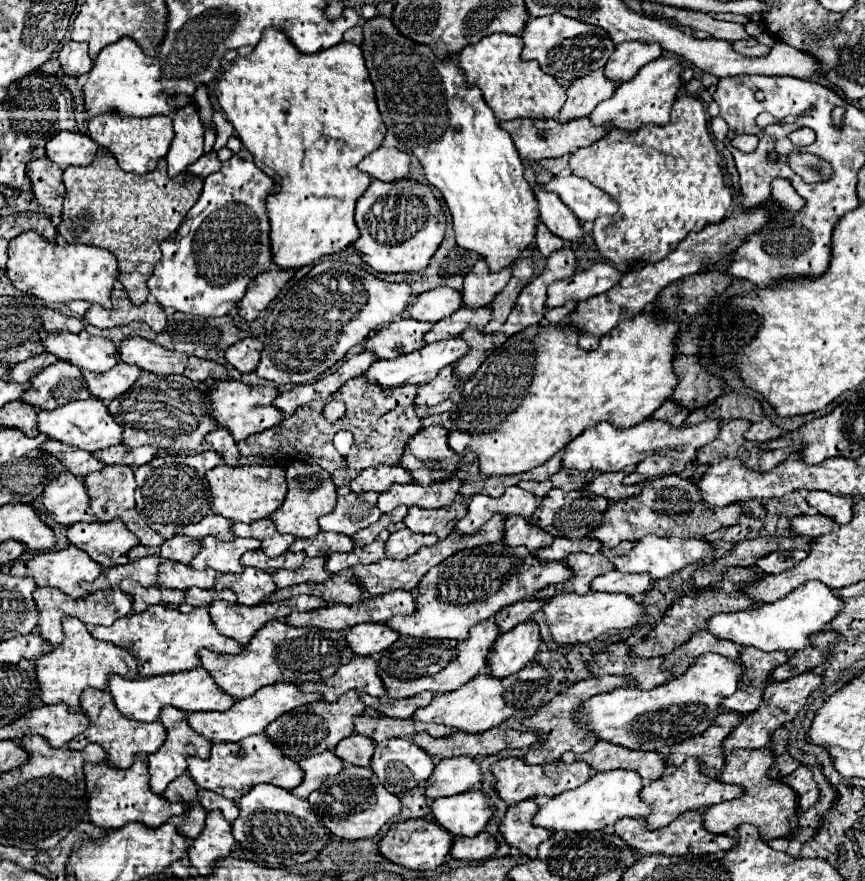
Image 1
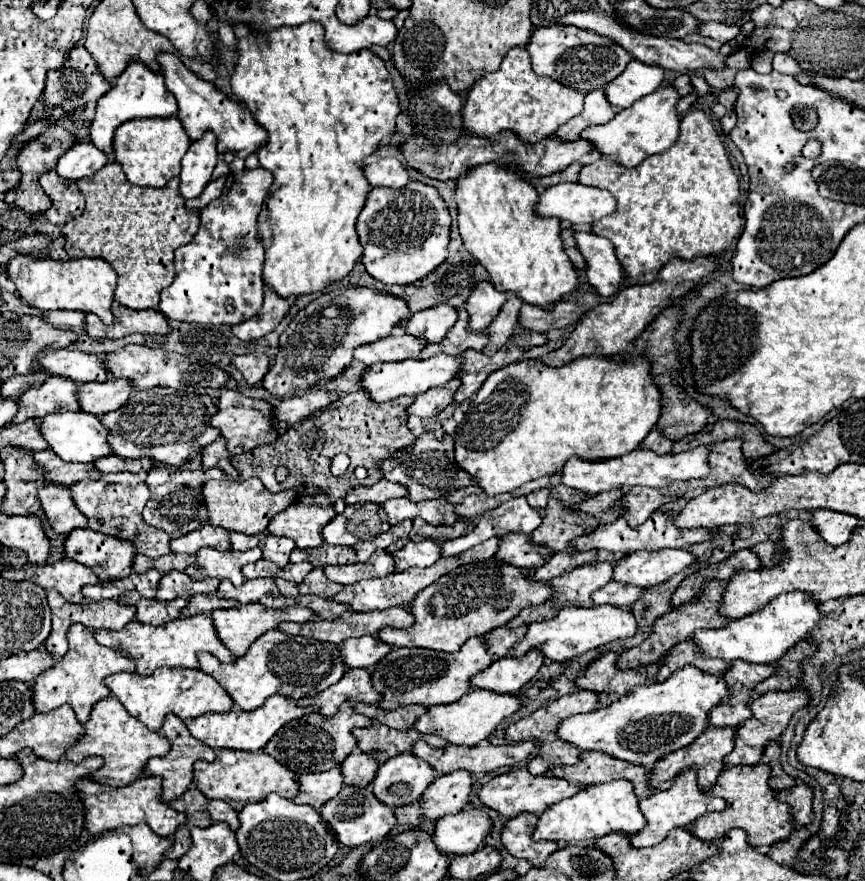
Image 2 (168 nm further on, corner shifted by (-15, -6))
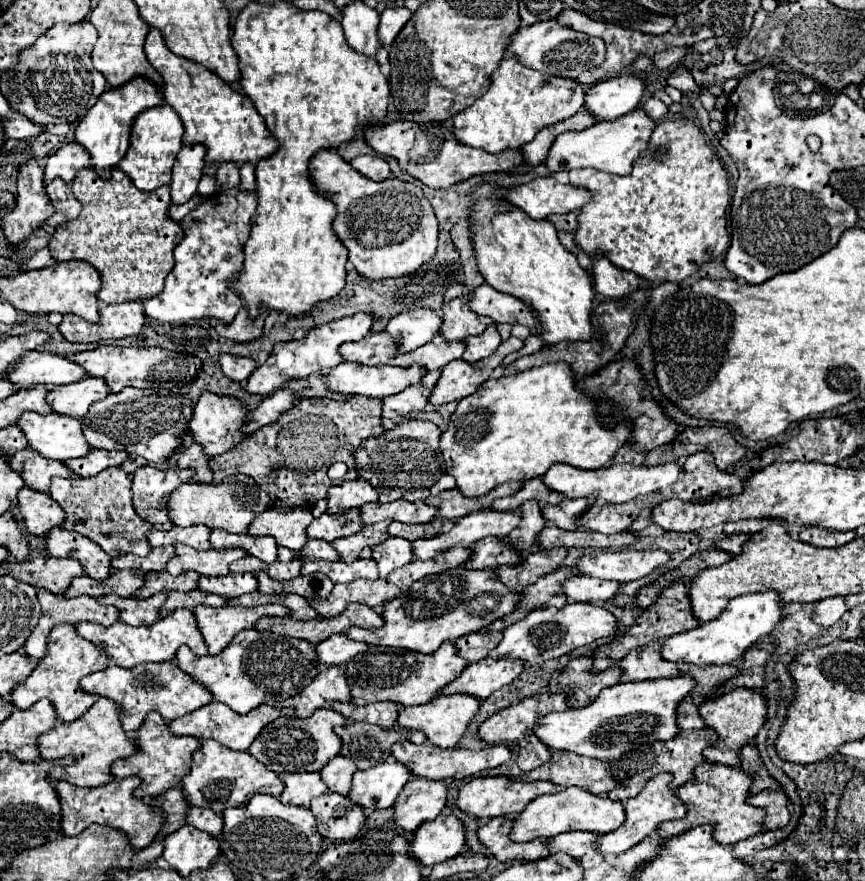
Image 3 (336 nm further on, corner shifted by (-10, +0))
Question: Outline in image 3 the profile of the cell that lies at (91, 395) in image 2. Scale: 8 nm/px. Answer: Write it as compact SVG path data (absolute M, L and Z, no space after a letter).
M84 378L74 384L52 386L48 390L46 402L52 406L52 412L64 414L70 418L82 418L92 402L108 396L108 386L102 378Z

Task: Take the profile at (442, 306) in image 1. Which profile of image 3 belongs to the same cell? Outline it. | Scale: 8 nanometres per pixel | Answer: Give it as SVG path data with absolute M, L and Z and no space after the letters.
M406 310L388 322L386 332L398 344L398 354L406 354L430 342L440 322L442 318L432 310Z

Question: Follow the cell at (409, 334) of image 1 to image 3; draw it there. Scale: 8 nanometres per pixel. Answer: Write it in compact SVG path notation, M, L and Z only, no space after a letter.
M380 332L380 334L368 334L358 342L342 344L338 352L346 362L380 366L380 364L388 364L392 356L396 356L394 346L398 344L386 332Z

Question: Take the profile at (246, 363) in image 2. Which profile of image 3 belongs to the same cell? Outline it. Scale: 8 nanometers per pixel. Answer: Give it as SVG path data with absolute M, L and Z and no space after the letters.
M220 354L218 362L220 362L220 368L222 368L224 376L228 376L234 382L248 380L248 376L252 374L252 370L256 368L256 362L252 358L232 356L232 354Z

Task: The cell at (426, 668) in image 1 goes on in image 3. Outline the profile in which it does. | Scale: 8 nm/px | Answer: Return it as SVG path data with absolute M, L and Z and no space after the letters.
M444 642L432 654L414 654L410 650L390 650L382 646L370 646L364 654L352 658L346 664L346 680L350 686L350 702L354 706L364 706L368 702L396 702L402 706L418 706L430 702L436 692L452 682L462 668L468 664L454 654L454 644Z

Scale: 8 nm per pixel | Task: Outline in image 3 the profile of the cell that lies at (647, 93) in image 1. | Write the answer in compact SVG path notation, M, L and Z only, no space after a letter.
M638 108L622 118L616 118L614 122L596 122L594 126L580 130L580 132L562 132L552 142L544 164L550 172L560 172L566 168L568 170L594 168L594 170L602 170L608 174L626 176L626 174L630 174L632 162L638 158L638 154L642 150L646 150L654 126L656 126L656 122L652 118L648 118L642 108Z

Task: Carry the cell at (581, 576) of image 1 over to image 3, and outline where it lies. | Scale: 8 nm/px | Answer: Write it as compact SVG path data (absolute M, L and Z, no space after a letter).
M558 568L538 578L538 582L534 586L528 586L520 596L518 608L514 610L512 618L516 618L518 614L528 614L536 608L548 608L548 606L562 608L566 604L566 596L562 594L562 582L568 576L572 576L570 568Z

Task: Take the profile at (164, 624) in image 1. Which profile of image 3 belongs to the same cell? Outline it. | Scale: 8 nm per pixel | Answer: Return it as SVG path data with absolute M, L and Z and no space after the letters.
M178 608L172 614L160 618L158 622L154 622L152 626L126 626L124 622L114 622L112 626L104 628L98 626L94 622L80 622L76 624L76 632L78 636L94 642L96 646L102 646L104 652L108 654L108 658L122 668L132 668L136 664L142 662L162 662L162 660L174 660L174 654L178 650L178 646L186 644L196 656L206 656L206 644L202 642L202 634L198 634L198 626L194 622L194 614L192 610L186 608Z

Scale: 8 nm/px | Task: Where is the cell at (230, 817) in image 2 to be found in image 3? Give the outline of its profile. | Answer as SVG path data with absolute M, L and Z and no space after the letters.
M190 808L186 824L200 828L202 832L206 832L214 838L222 832L222 816L218 816L216 812L212 812L208 808Z

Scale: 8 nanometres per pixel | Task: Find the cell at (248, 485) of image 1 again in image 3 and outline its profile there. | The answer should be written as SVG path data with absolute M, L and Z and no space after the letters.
M234 474L220 484L182 484L178 486L168 500L168 516L176 526L194 526L204 524L208 528L222 528L234 534L244 534L250 522L268 508L270 498L266 492L256 486L248 476Z

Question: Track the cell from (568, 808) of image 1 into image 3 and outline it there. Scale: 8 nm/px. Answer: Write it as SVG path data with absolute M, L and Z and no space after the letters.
M564 788L554 794L544 794L532 800L516 818L510 832L510 838L514 842L530 842L534 838L552 838L562 832L582 830L582 832L596 832L596 834L608 834L622 826L626 820L622 802L612 802L606 794L594 796L586 794L578 788Z

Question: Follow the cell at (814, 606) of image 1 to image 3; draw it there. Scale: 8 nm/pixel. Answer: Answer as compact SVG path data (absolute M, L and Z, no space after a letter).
M762 592L762 594L742 594L742 598L732 598L726 606L726 610L710 620L700 624L694 630L670 636L662 642L660 656L668 662L686 662L694 666L710 666L710 664L734 664L742 658L742 654L762 636L770 634L774 626L782 620L780 616L782 602L778 602L778 596L774 592Z

